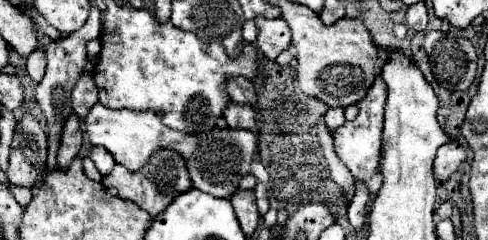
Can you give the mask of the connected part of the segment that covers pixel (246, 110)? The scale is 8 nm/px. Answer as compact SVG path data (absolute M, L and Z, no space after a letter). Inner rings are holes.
M228 101L228 107L224 109L224 119L228 123L228 127L234 127L234 129L252 129L254 133L256 131L256 121L254 121L254 111L250 105L240 105L236 101Z

